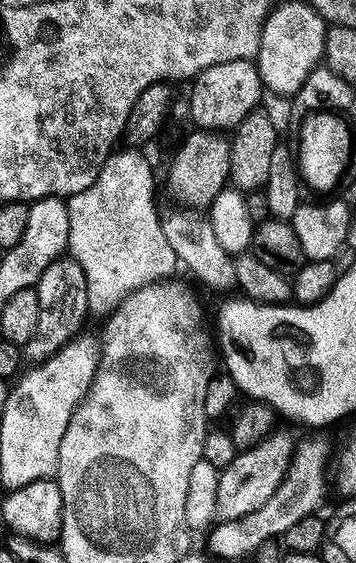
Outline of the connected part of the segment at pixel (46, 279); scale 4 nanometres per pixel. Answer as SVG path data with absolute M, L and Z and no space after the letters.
M58 258L43 270L37 279L37 297L39 298L39 318L35 326L35 334L23 346L26 361L40 362L68 344L78 333L77 326L84 320L85 312L90 311L89 287L80 266L71 258Z

